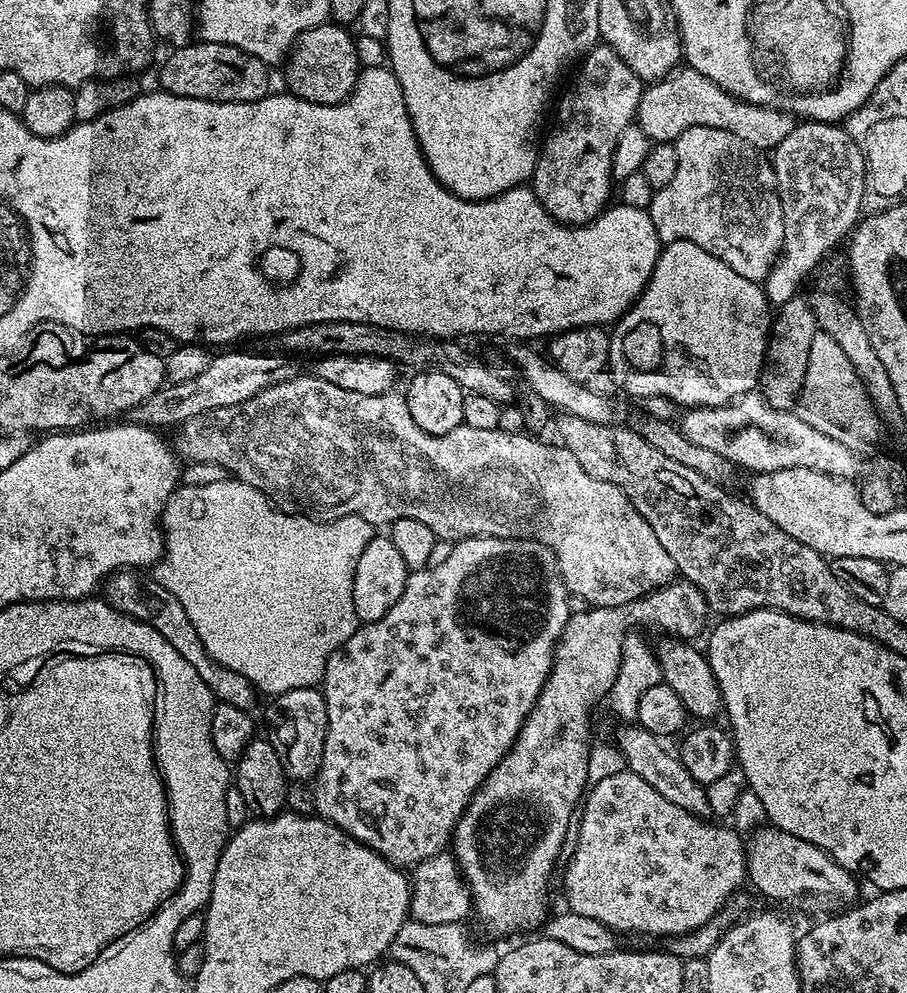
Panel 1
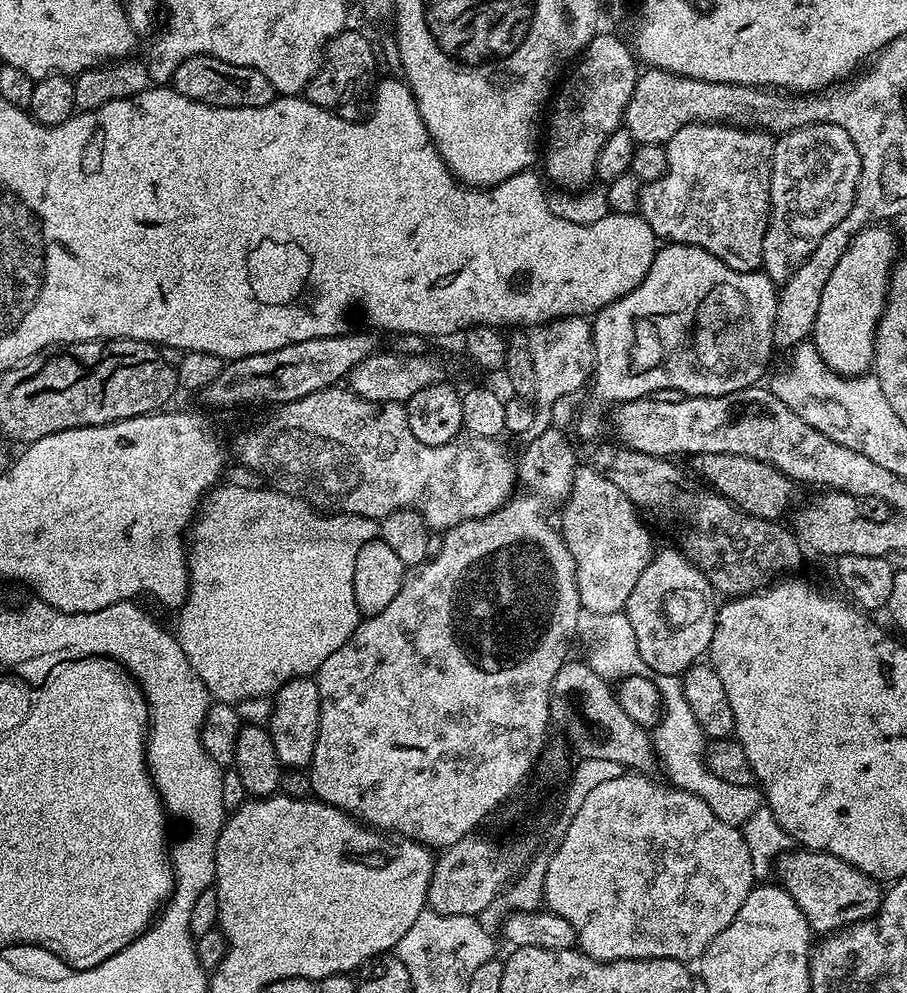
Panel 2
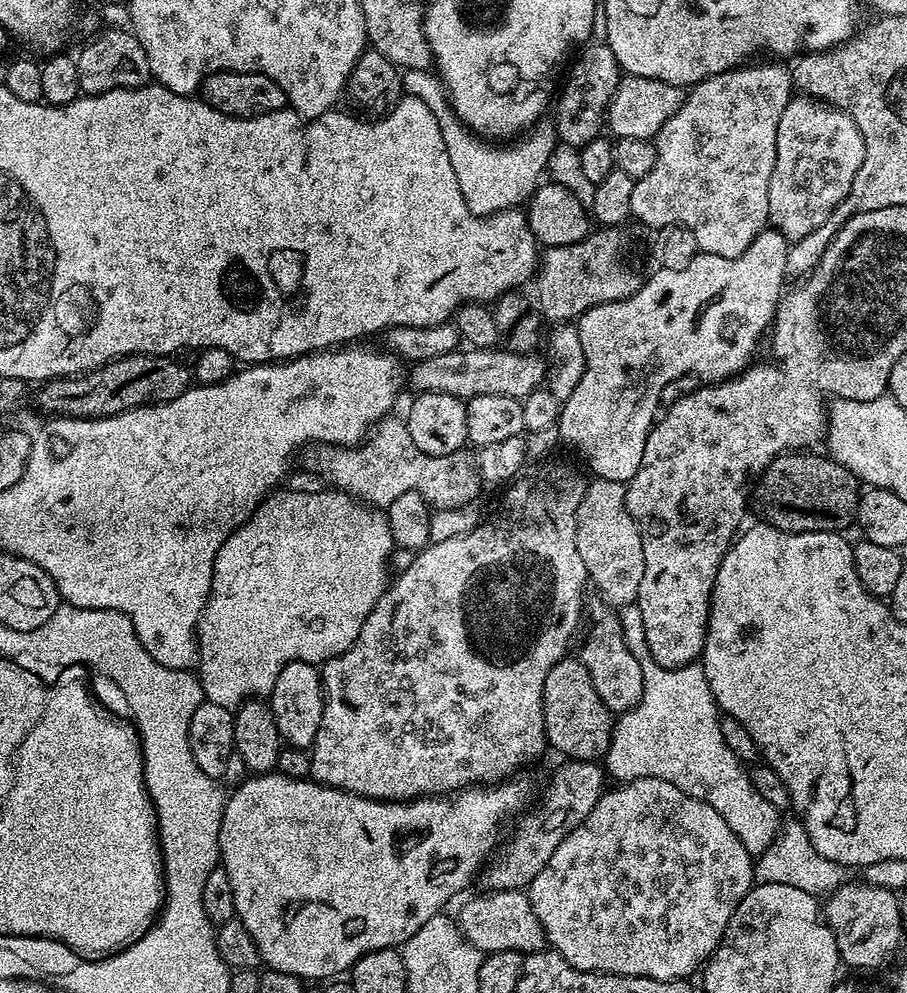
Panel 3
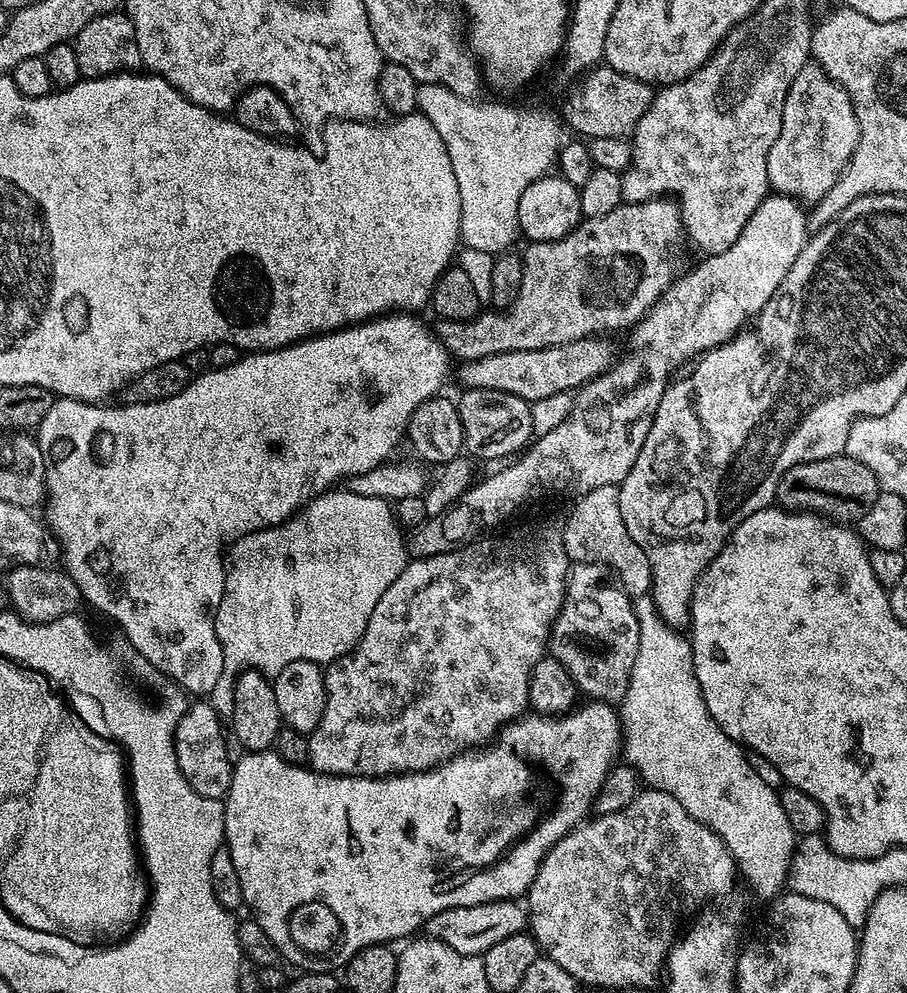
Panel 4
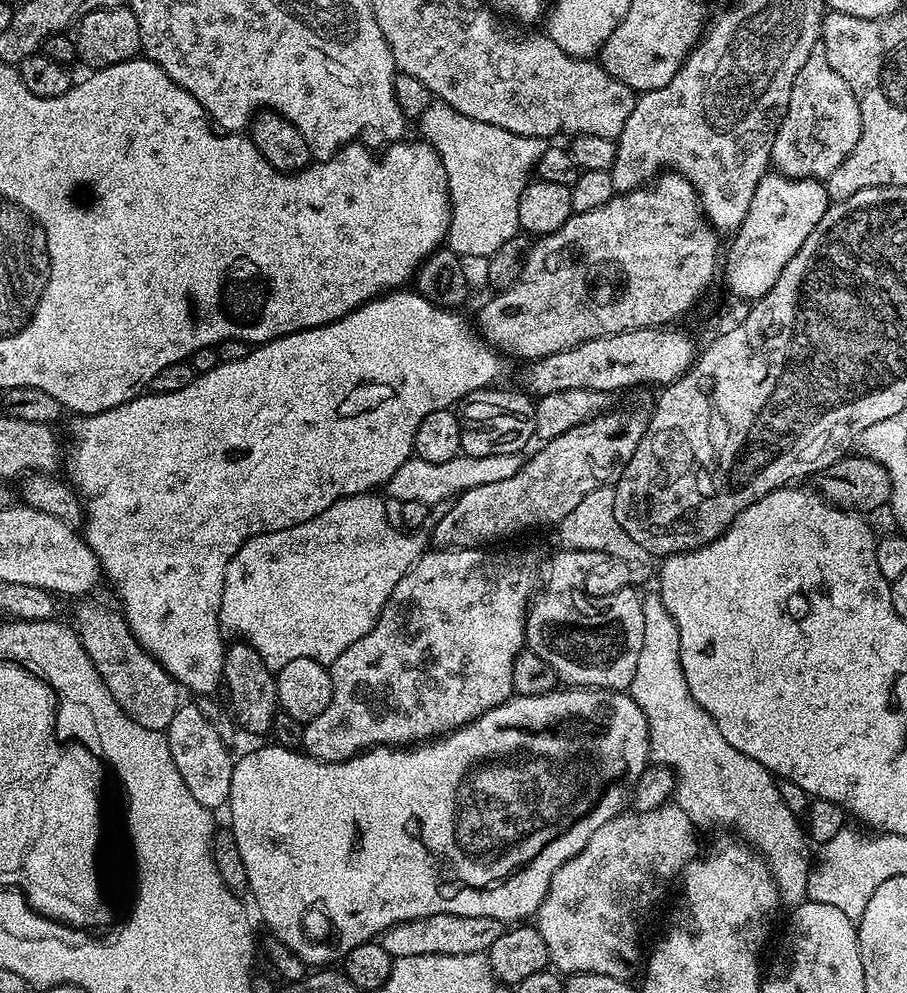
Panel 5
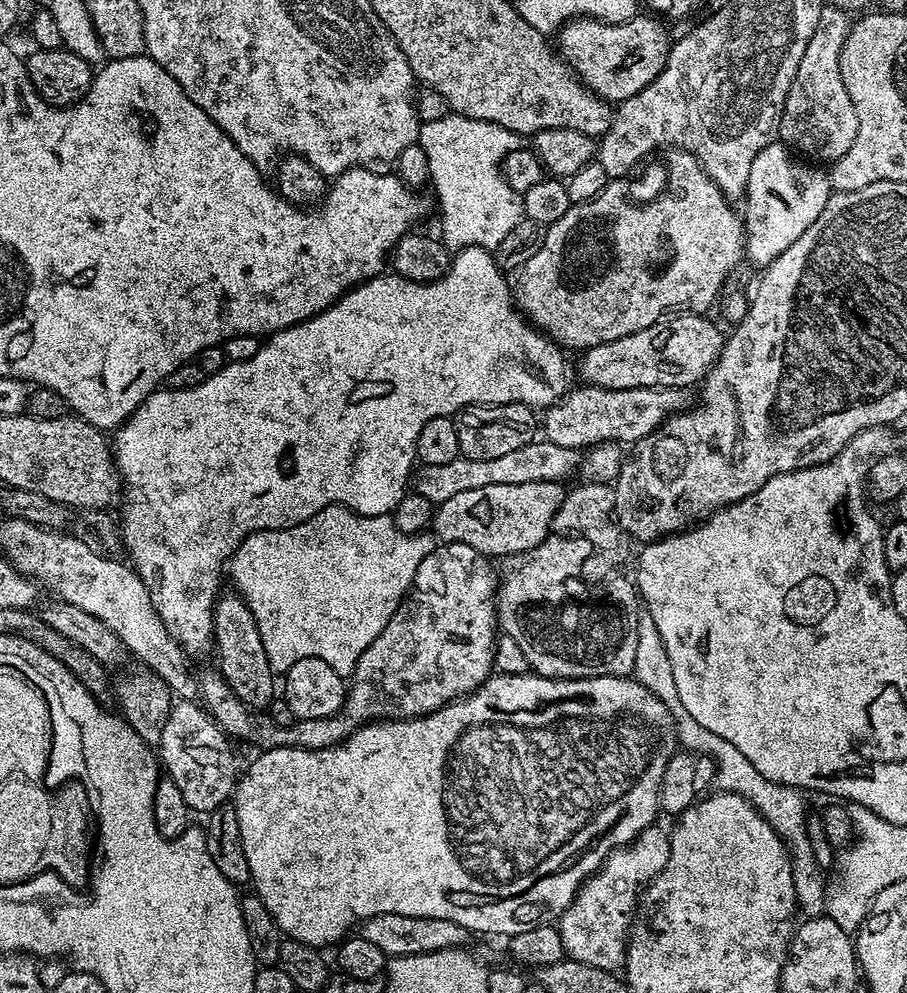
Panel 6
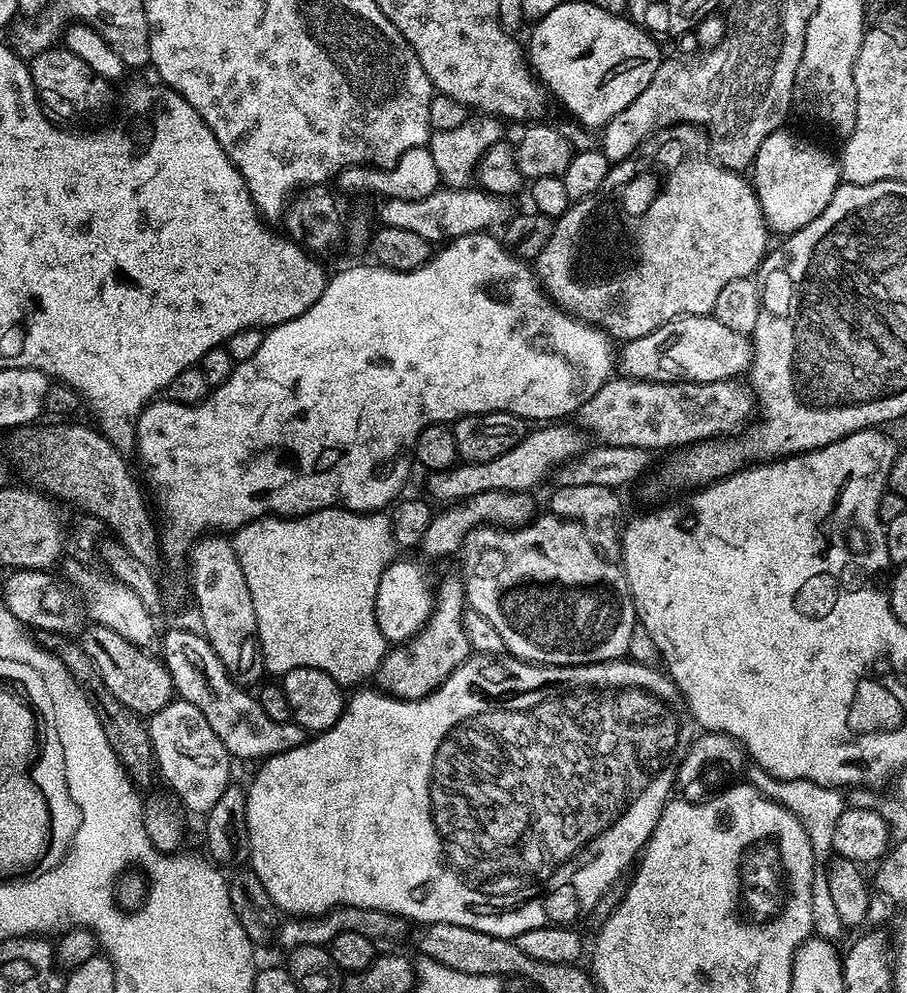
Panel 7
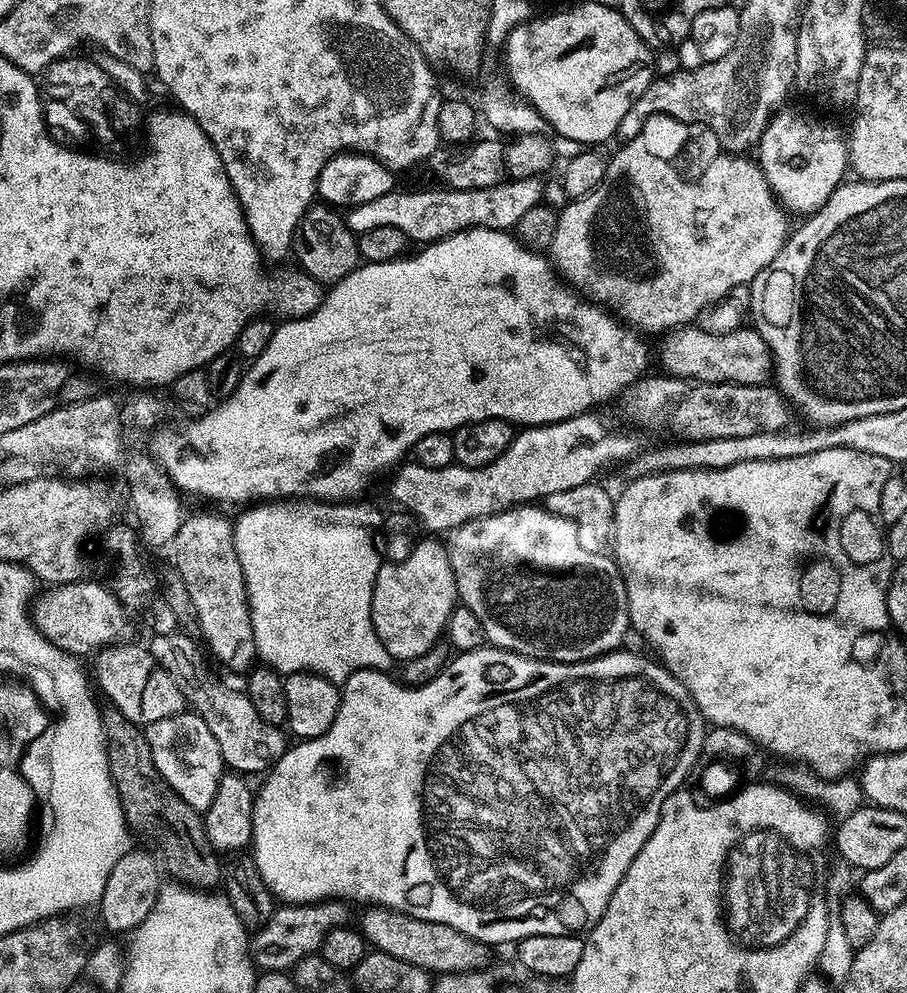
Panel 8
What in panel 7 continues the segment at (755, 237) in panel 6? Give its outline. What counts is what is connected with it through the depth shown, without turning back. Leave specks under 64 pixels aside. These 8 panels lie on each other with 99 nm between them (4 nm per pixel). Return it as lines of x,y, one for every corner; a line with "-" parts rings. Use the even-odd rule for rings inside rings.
781,130
771,132
766,142
758,146
756,160
750,169
750,183
756,190
769,229
773,233
791,234
814,222
814,218
830,206
830,198
834,198
842,177
839,163
828,157
826,149
792,132

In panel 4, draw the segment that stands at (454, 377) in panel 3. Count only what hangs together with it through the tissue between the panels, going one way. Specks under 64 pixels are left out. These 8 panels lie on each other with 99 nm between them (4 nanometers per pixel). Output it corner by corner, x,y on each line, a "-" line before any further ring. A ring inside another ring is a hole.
603,339
575,340
569,344
550,346
542,350
516,350
463,361
459,365
459,387
464,390
502,390
529,402
546,398
549,394
575,393
591,380
597,380
614,363
611,346
603,344
600,340

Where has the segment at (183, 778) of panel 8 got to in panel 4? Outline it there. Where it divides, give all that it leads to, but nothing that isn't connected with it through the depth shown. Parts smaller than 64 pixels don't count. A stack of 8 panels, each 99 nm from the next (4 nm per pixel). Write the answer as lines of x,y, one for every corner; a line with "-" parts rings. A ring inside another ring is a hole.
189,703
176,727
176,753
182,774
193,790
211,800
223,801
232,781
234,765
226,758
226,728
220,725
220,716
211,703

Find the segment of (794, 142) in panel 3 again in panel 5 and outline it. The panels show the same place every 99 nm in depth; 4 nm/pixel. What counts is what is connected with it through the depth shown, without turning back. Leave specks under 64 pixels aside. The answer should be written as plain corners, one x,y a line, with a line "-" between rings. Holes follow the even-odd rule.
822,50
814,51
810,54
810,58
806,58
806,63
802,65
802,70
798,70
798,78
794,78
794,86
790,90
790,102
786,114
782,118
782,122
776,131
774,138
774,146
772,147
771,167
775,169
781,176
789,176
792,180
819,180
827,181
830,174
834,174
834,170
838,170
838,166
842,166
842,162
846,162
846,158
854,150
854,146
858,146
858,138
862,134
862,114
858,110
858,102
854,98
854,94
850,90
850,86
846,86
842,74
838,74
838,70
834,70
834,66
830,66
830,58
826,58
826,54

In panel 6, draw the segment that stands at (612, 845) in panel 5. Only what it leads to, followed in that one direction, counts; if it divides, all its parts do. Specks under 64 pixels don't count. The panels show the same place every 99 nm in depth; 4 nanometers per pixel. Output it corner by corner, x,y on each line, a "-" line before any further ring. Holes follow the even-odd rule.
659,826
642,830
629,844
618,846
605,858
603,866
584,881
570,906
560,915
558,927
567,959
598,966
616,974
623,969
628,934
641,895
670,858
669,833

